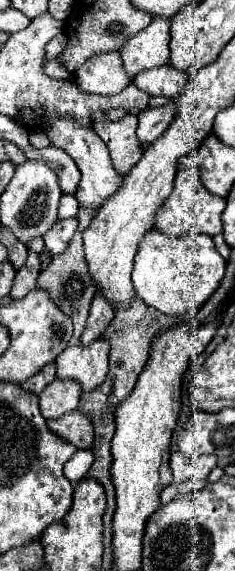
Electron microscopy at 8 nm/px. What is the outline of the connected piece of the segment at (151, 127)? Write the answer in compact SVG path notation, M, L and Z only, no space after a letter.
M173 100L161 108L149 108L147 112L141 112L139 114L139 128L137 128L139 142L151 144L153 140L157 140L167 130L173 116L175 116L175 102Z

